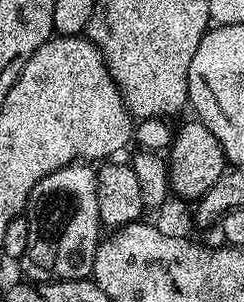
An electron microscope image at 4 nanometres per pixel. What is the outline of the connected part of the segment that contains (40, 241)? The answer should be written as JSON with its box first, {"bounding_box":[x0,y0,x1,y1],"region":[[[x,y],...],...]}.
{"bounding_box":[20,162,104,281],"region":[[[75,162],[40,178],[32,186],[24,215],[28,222],[28,250],[24,250],[20,267],[27,281],[85,280],[93,273],[104,225],[100,218],[98,173],[89,163]]]}

